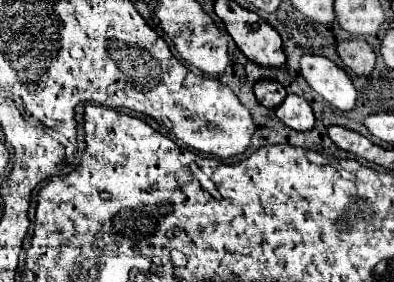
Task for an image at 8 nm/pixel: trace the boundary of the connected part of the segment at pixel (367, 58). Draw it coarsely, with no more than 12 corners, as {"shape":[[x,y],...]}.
{"shape":[[345,40],[337,54],[357,76],[375,68],[375,52],[365,40]]}

